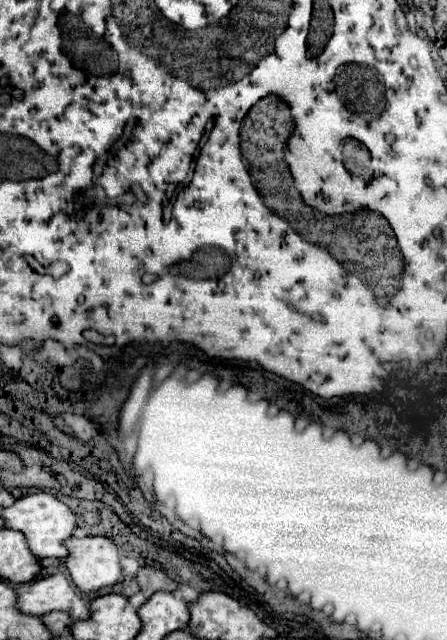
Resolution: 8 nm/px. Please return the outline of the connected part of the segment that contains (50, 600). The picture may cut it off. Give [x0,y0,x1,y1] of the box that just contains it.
[20,573,90,619]

